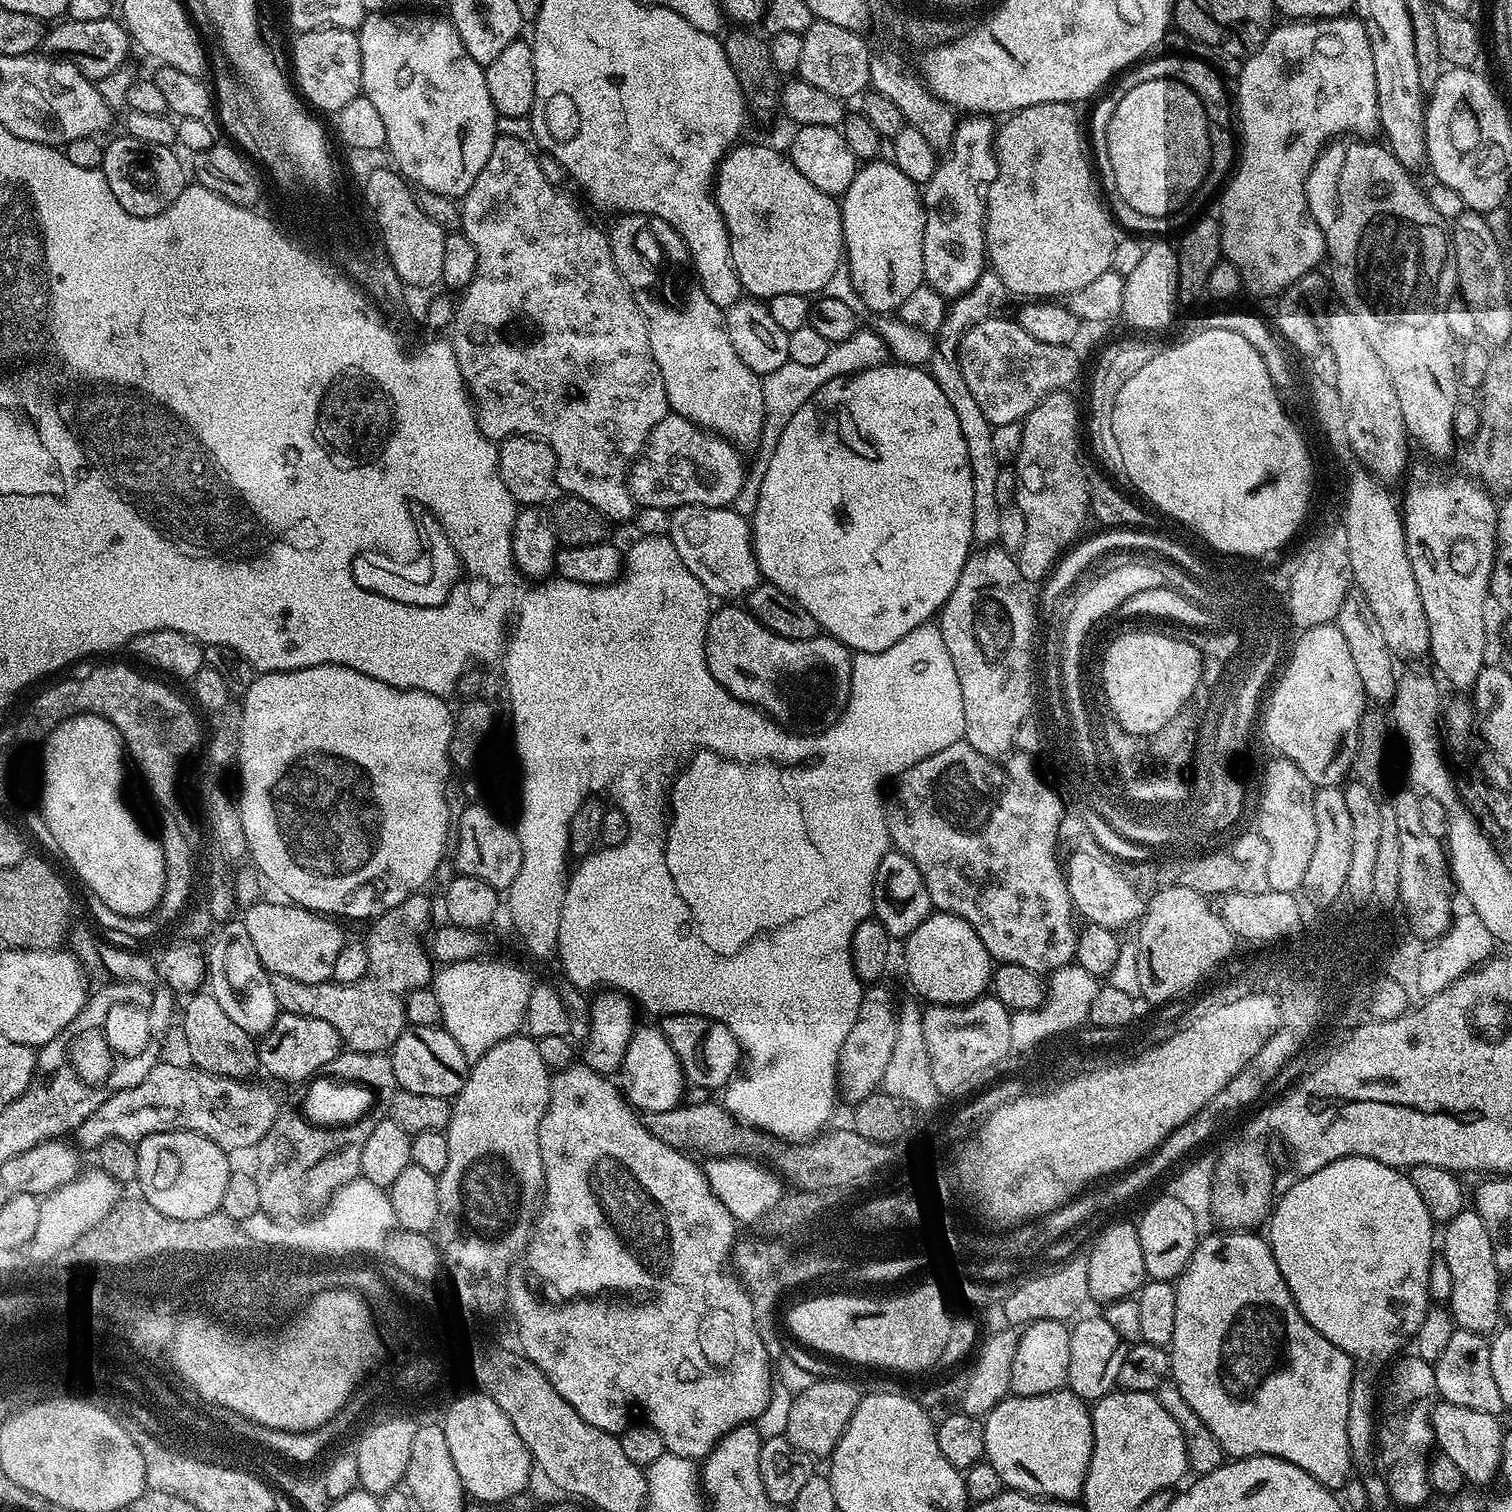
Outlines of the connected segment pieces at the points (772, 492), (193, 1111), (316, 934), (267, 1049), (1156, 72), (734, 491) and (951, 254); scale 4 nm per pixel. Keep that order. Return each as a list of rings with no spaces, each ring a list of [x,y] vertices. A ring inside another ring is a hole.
[[[899,362],[881,364],[879,368],[865,372],[853,372],[851,376],[834,377],[821,386],[811,400],[806,401],[790,418],[762,480],[756,512],[750,517],[752,549],[761,577],[810,610],[821,629],[853,653],[881,652],[894,646],[907,632],[929,623],[936,616],[937,607],[950,598],[964,563],[974,548],[974,482],[970,458],[966,454],[966,438],[962,438],[962,426],[958,426],[958,417],[954,415],[950,402],[946,402],[946,394],[939,390],[938,382],[934,382],[932,375],[923,367],[909,367]]]
[[[157,1062],[138,1086],[111,1093],[109,1100],[93,1107],[92,1113],[74,1129],[81,1149],[96,1150],[111,1136],[135,1146],[150,1134],[193,1132],[235,1154],[239,1148],[255,1149],[277,1118],[275,1094],[260,1084],[252,1084],[256,1082],[211,1076],[195,1066],[183,1068],[180,1064],[164,1063]]]
[[[257,902],[245,907],[242,919],[247,933],[258,952],[258,958],[272,976],[286,974],[286,978],[294,978],[298,982],[314,982],[315,984],[327,984],[334,974],[334,962],[346,942],[344,932],[339,928],[339,923],[326,916],[303,908],[299,904],[280,902],[284,904],[263,904]]]
[[[280,1012],[267,1033],[258,1040],[258,1064],[278,1080],[296,1084],[299,1080],[308,1082],[324,1067],[335,1065],[342,1056],[342,1041],[338,1030],[319,1018],[306,1018],[302,1014]]]
[[[1155,56],[1145,58],[1133,64],[1132,67],[1124,69],[1119,76],[1111,81],[1107,91],[1091,105],[1091,107],[1093,106],[1092,129],[1089,127],[1086,132],[1087,139],[1090,141],[1090,156],[1094,161],[1094,172],[1098,177],[1099,187],[1106,197],[1107,207],[1110,209],[1115,223],[1121,229],[1128,228],[1124,230],[1132,234],[1141,234],[1140,232],[1164,234],[1160,232],[1167,230],[1170,220],[1167,216],[1138,214],[1138,210],[1134,210],[1134,206],[1126,206],[1122,194],[1118,194],[1118,186],[1114,182],[1114,170],[1110,166],[1110,150],[1108,149],[1108,123],[1114,114],[1114,110],[1118,106],[1118,102],[1122,102],[1122,98],[1126,98],[1126,94],[1130,90],[1134,90],[1134,86],[1138,86],[1142,82],[1150,82],[1151,80],[1176,80],[1180,84],[1185,84],[1196,95],[1198,102],[1202,102],[1204,113],[1208,115],[1209,124],[1220,123],[1228,126],[1234,120],[1234,104],[1233,101],[1232,104],[1228,101],[1228,92],[1224,89],[1224,80],[1206,61],[1191,60],[1188,56]]]
[[[670,414],[666,418],[662,418],[662,422],[658,422],[658,426],[654,426],[654,430],[648,435],[646,451],[635,461],[635,463],[633,463],[630,469],[628,486],[632,490],[632,497],[635,498],[637,505],[645,508],[666,508],[671,510],[673,508],[681,508],[687,504],[690,506],[706,506],[707,508],[726,508],[735,505],[736,499],[739,496],[739,491],[742,490],[742,484],[745,480],[746,460],[743,460],[740,455],[742,455],[741,449],[737,447],[737,445],[724,439],[723,436],[706,432],[696,424],[691,424],[686,418]]]
[[[968,114],[957,123],[948,156],[939,161],[928,183],[923,185],[924,241],[922,262],[924,284],[943,298],[966,294],[986,271],[984,246],[984,205],[986,185],[996,177],[994,141],[997,125],[993,117]]]

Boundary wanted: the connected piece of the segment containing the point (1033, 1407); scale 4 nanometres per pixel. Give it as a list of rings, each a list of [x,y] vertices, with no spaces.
[[[1067,1390],[1051,1392],[1050,1394],[1038,1394],[1037,1396],[1012,1394],[1002,1402],[998,1402],[998,1406],[994,1406],[994,1410],[990,1410],[988,1415],[983,1417],[982,1423],[984,1425],[984,1454],[987,1463],[992,1464],[994,1470],[998,1470],[998,1474],[1005,1486],[1018,1492],[1027,1492],[1029,1496],[1037,1498],[1067,1500],[1069,1502],[1076,1502],[1081,1499],[1084,1490],[1084,1479],[1088,1473],[1090,1458],[1092,1457],[1092,1413],[1085,1400],[1078,1398],[1073,1392]]]

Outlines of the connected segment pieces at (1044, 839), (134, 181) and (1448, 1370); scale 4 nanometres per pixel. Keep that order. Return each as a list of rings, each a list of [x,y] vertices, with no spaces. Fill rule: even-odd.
[[[961,742],[954,746],[946,746],[946,750],[938,750],[938,754],[930,754],[930,758],[922,758],[914,766],[901,772],[895,781],[896,793],[891,793],[887,801],[887,816],[889,838],[891,847],[895,851],[906,854],[914,866],[918,866],[918,874],[922,874],[922,882],[926,882],[926,890],[930,894],[930,902],[933,909],[938,912],[949,912],[951,916],[962,918],[975,932],[978,938],[986,946],[986,950],[992,955],[993,961],[1002,964],[1014,964],[1026,966],[1026,970],[1034,970],[1041,974],[1051,974],[1058,968],[1064,968],[1067,964],[1073,963],[1076,958],[1076,928],[1077,917],[1074,915],[1070,890],[1068,889],[1068,878],[1065,869],[1062,867],[1062,860],[1056,857],[1056,839],[1060,836],[1060,823],[1064,820],[1064,804],[1061,793],[1054,790],[1046,790],[1042,782],[1038,782],[1041,773],[1037,765],[1026,758],[1026,753],[1017,751],[1009,755],[1007,759],[1000,762],[989,762],[985,757],[978,754],[967,742]],[[1034,790],[1036,796],[1006,796],[1006,792],[1026,792]]]
[[[120,134],[117,140],[104,144],[102,171],[122,210],[131,216],[156,216],[167,210],[176,201],[178,194],[182,194],[186,187],[186,168],[180,165],[179,158],[172,151],[169,146],[138,142],[138,138],[127,134]]]
[[[1456,1328],[1446,1342],[1446,1350],[1434,1362],[1436,1369],[1436,1390],[1439,1399],[1454,1406],[1470,1406],[1482,1410],[1482,1414],[1499,1417],[1505,1411],[1502,1394],[1494,1382],[1494,1373],[1490,1371],[1489,1337],[1482,1332],[1471,1332],[1465,1328]]]

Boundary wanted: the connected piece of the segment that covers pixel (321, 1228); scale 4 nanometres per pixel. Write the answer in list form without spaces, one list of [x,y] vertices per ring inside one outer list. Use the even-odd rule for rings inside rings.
[[[363,1178],[351,1180],[334,1193],[331,1200],[311,1218],[299,1222],[280,1222],[272,1240],[284,1248],[297,1248],[312,1256],[344,1256],[347,1252],[379,1253],[397,1227],[394,1210],[385,1189]]]

